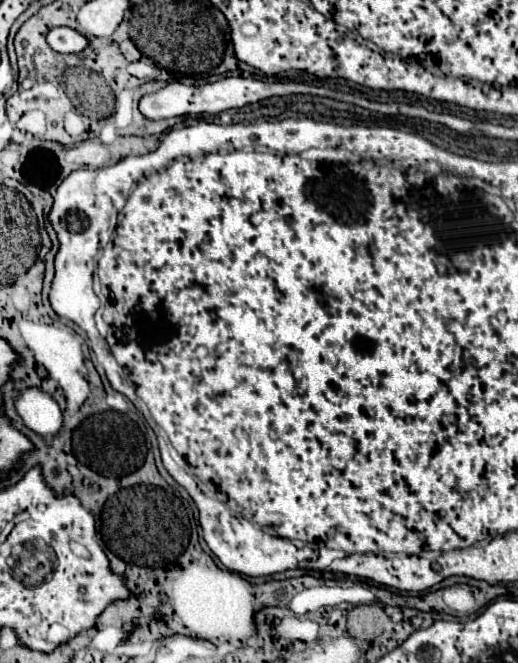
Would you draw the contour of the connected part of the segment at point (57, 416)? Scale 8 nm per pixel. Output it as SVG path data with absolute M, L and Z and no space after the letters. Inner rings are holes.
M25 389L15 401L23 423L43 439L53 439L61 429L61 409L51 395L39 389Z

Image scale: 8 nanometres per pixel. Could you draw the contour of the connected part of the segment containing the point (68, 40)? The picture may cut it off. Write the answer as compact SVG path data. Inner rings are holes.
M53 27L53 29L49 29L47 43L57 53L81 53L87 47L87 39L71 27Z

